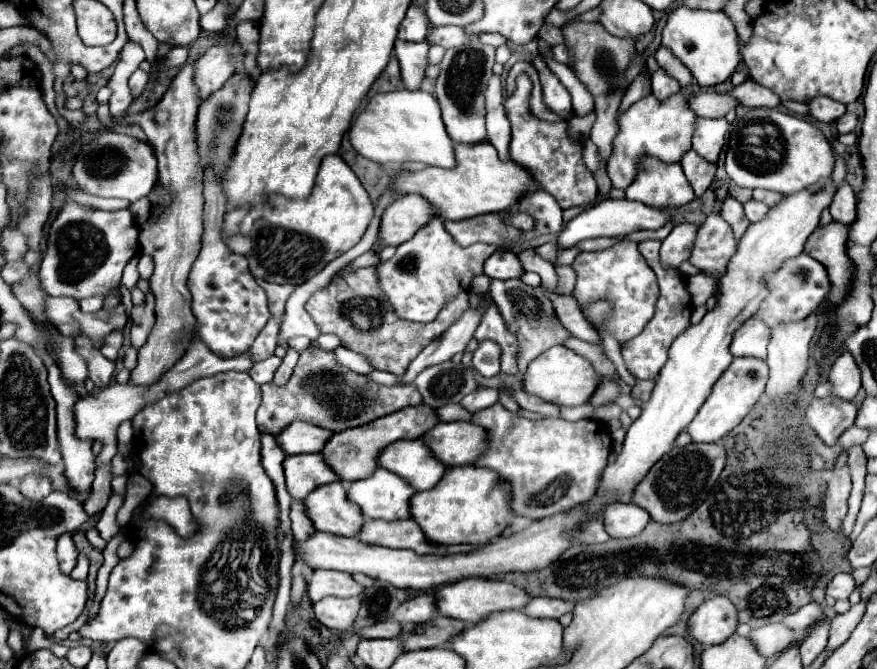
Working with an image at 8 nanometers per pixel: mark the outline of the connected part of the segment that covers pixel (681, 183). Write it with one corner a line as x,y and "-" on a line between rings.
644,155
638,161
638,169
636,179
626,189
626,197
632,201
656,209
674,209
696,197
680,163
664,163
652,155

